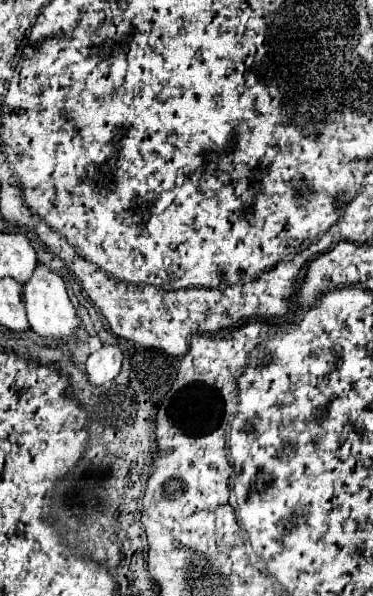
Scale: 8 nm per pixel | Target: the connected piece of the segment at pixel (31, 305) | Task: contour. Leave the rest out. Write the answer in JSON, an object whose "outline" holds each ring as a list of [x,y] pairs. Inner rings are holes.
{"outline":[[[37,264],[31,280],[27,280],[23,286],[23,294],[25,294],[29,324],[37,334],[47,338],[67,338],[79,328],[79,318],[75,314],[73,304],[69,302],[67,286],[59,274],[49,270],[49,266]]]}

